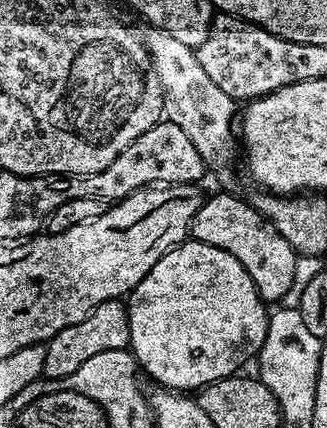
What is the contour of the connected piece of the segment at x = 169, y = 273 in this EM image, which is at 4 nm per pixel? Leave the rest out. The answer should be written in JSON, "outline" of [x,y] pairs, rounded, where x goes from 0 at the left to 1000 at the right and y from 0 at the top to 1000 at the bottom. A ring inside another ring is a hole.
{"outline":[[[566,561],[520,589],[508,589],[508,598],[495,598],[495,607],[483,607],[483,617],[471,617],[471,626],[459,626],[459,636],[446,636],[446,645],[434,645],[434,654],[404,678],[404,685],[388,689],[385,713],[398,748],[398,815],[416,829],[425,862],[437,871],[443,864],[477,890],[477,897],[529,916],[599,916],[639,902],[645,893],[713,881],[731,867],[722,864],[731,855],[752,853],[768,836],[774,843],[792,829],[820,773],[823,717],[798,696],[777,654],[765,654],[752,626],[740,626],[740,617],[728,617],[728,607],[703,598],[703,589],[679,589],[679,579],[654,579],[642,570],[596,561]]]}

